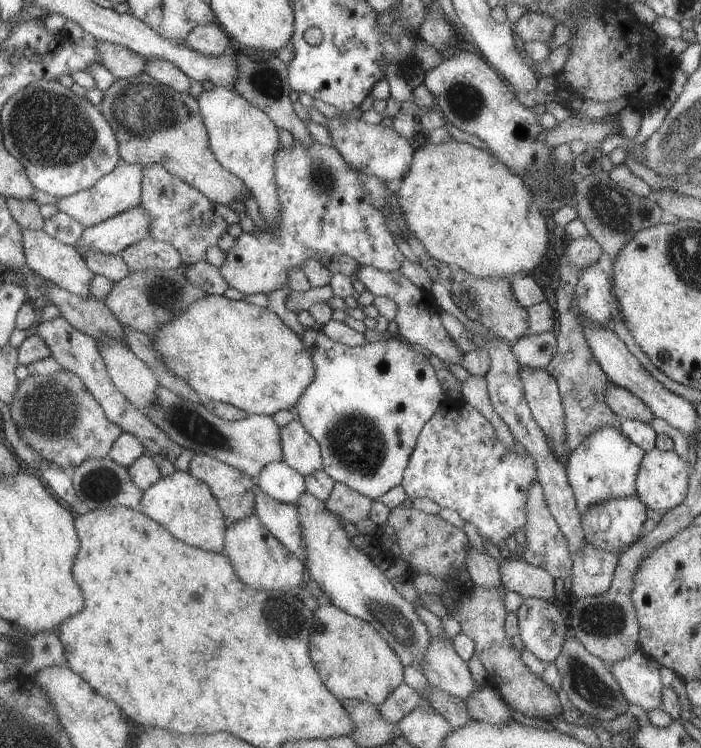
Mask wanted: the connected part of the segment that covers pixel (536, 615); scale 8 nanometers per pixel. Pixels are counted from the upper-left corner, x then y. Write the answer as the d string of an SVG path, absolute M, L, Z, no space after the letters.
M522 598L514 612L518 620L518 635L524 650L533 653L543 662L554 662L561 652L569 626L556 603L538 599Z

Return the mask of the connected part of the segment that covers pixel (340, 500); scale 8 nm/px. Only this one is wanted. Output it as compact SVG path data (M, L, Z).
M336 483L333 492L328 498L327 506L337 517L354 525L369 518L372 503L373 500L371 498L359 494L352 487Z

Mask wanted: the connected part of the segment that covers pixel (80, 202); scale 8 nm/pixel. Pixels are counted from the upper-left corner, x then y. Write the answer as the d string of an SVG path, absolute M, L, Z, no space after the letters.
M123 163L112 173L105 175L95 186L77 194L59 198L56 208L76 218L84 228L93 228L109 218L123 214L141 205L143 196L144 166L135 163Z

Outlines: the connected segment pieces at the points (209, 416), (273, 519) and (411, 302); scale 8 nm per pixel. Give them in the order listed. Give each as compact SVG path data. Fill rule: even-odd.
M159 384L155 390L157 402L151 404L149 418L165 430L165 434L181 446L196 453L205 453L249 474L255 480L265 466L281 462L285 458L284 446L281 444L281 427L271 415L249 415L245 420L226 421L213 414L202 402L189 402L177 392Z
M257 483L255 514L293 554L303 561L307 560L301 513L296 504L285 504L271 498L271 495L265 494Z
M359 265L353 280L361 282L374 297L385 296L395 302L396 315L394 320L395 324L397 324L400 338L403 338L413 346L425 348L427 352L437 356L446 366L460 364L462 352L451 342L451 338L443 330L441 318L439 318L442 310L435 304L429 292L413 285L397 270L383 272L371 266Z

